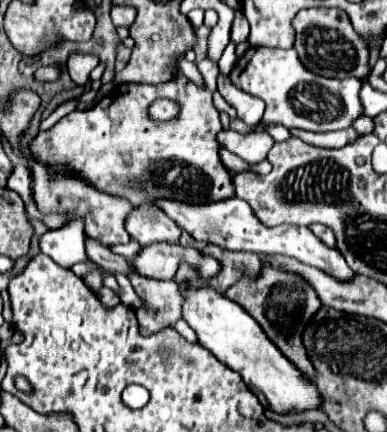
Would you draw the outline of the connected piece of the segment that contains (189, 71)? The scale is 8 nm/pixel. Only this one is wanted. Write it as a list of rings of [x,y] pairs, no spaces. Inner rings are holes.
[[[185,55],[179,57],[179,71],[181,71],[185,77],[193,79],[193,83],[201,83],[201,75],[199,75],[195,63],[189,63],[189,61],[185,59]]]

